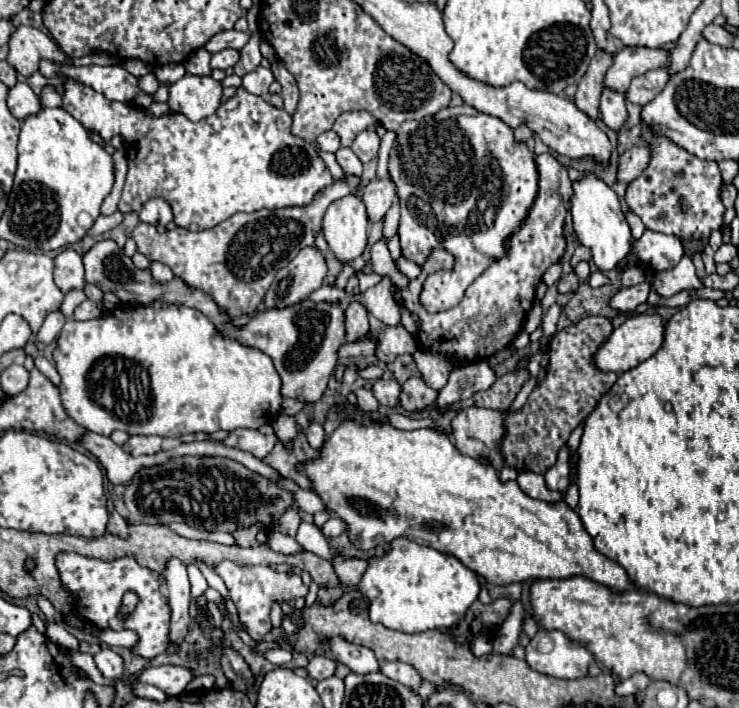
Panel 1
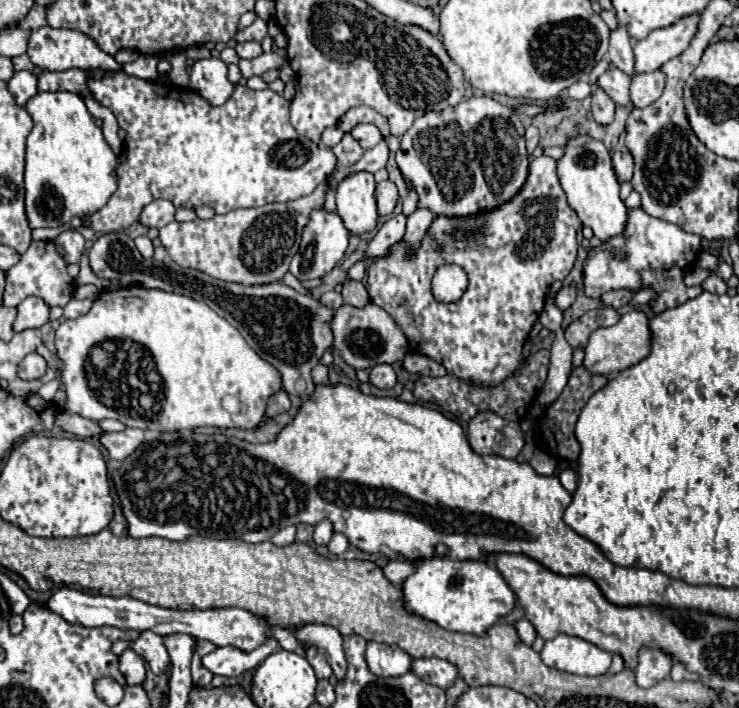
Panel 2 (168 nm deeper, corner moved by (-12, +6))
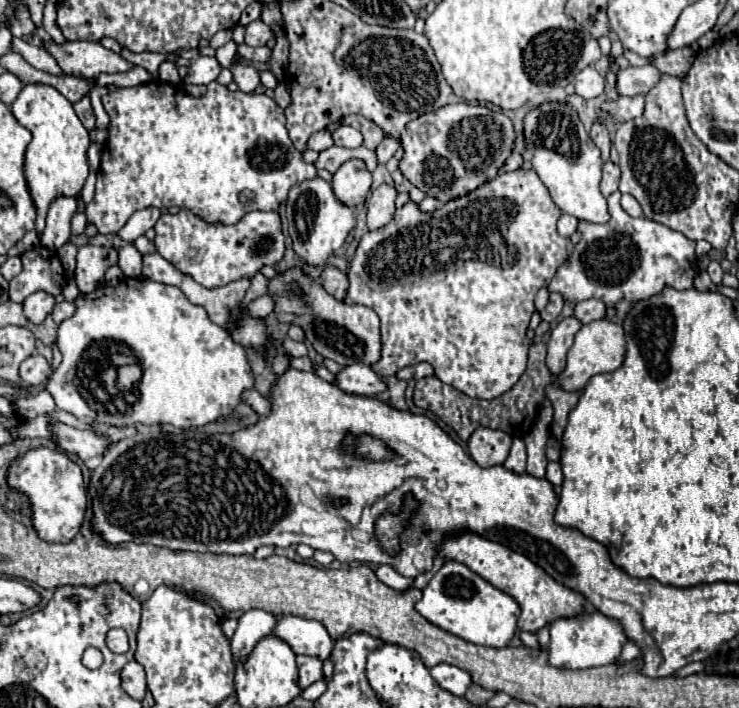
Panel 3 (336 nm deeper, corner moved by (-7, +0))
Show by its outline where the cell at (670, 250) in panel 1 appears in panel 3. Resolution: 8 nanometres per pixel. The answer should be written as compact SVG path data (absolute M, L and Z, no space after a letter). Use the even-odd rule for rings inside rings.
M619 191L607 199L611 213L609 223L595 225L579 221L583 239L575 245L569 261L557 269L549 283L549 291L557 291L575 303L599 299L607 307L617 307L617 317L623 319L639 301L663 293L665 287L679 291L691 289L697 273L697 257L695 241L689 241L685 235L647 217L631 217L619 205L619 199Z

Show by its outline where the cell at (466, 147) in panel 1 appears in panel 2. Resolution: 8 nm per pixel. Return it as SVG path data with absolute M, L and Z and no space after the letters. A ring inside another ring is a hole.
M472 97L456 107L446 107L440 113L428 113L402 135L396 163L406 179L412 181L420 195L420 207L428 207L434 215L474 215L480 209L492 209L496 203L506 203L520 191L528 177L528 153L524 145L524 125L520 117L492 97Z

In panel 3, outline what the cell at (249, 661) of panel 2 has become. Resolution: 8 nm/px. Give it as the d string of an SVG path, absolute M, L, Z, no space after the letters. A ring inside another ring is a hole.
M251 609L247 613L241 615L239 619L239 627L231 639L231 655L233 661L247 661L247 657L251 655L251 649L255 649L255 645L271 633L271 629L275 627L275 617L271 613L265 613L261 609Z

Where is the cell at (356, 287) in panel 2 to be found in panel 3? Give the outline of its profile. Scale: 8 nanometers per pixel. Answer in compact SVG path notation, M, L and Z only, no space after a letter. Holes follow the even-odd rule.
M325 267L323 275L321 275L321 285L337 301L345 301L345 295L347 295L347 275L343 271L339 271L335 267Z

